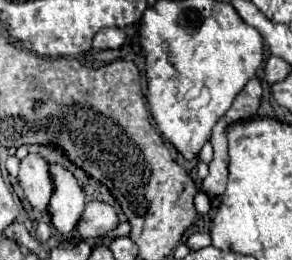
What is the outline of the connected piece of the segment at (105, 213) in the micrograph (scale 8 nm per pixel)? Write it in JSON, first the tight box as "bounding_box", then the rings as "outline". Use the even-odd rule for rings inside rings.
{"bounding_box":[78,202,120,238],"outline":[[[88,202],[82,222],[78,224],[80,238],[98,238],[112,232],[120,224],[116,210],[106,202]]]}

